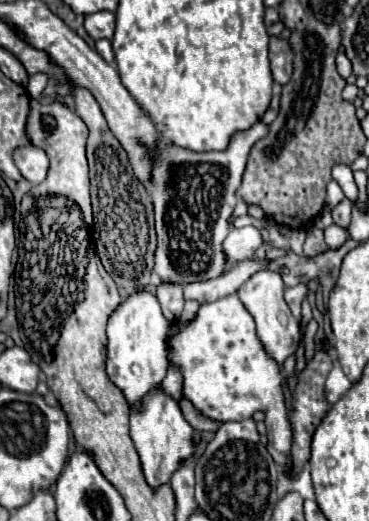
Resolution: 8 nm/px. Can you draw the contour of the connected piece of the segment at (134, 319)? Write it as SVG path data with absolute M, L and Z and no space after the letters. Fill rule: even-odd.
M138 290L130 294L112 314L108 320L108 358L106 358L106 372L110 380L126 394L126 400L130 406L150 390L150 386L158 386L158 382L164 380L168 370L168 352L166 352L166 332L168 322L160 310L158 298L148 290Z

